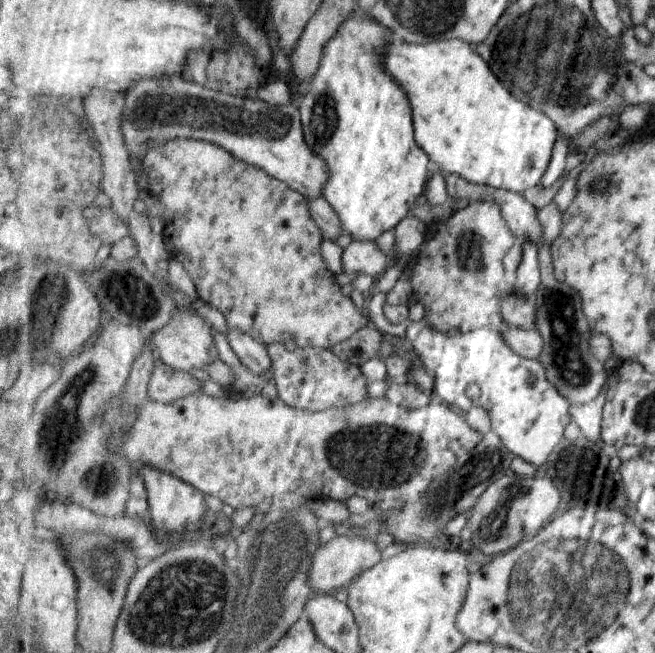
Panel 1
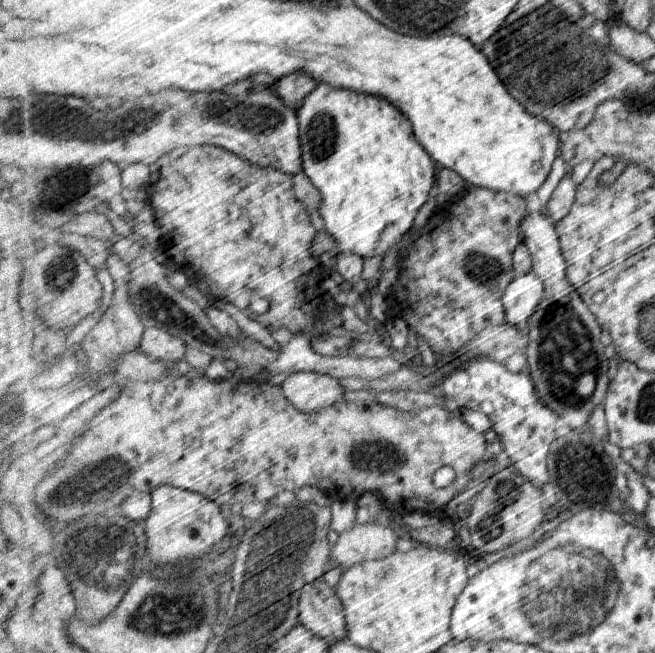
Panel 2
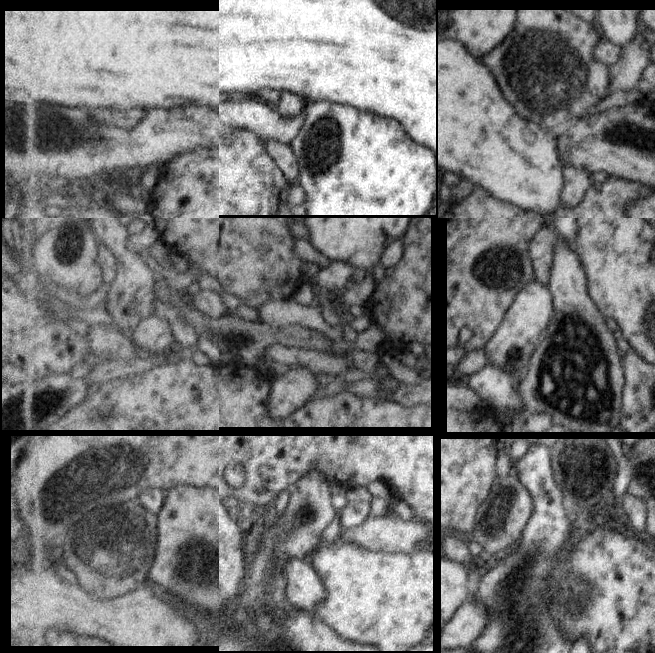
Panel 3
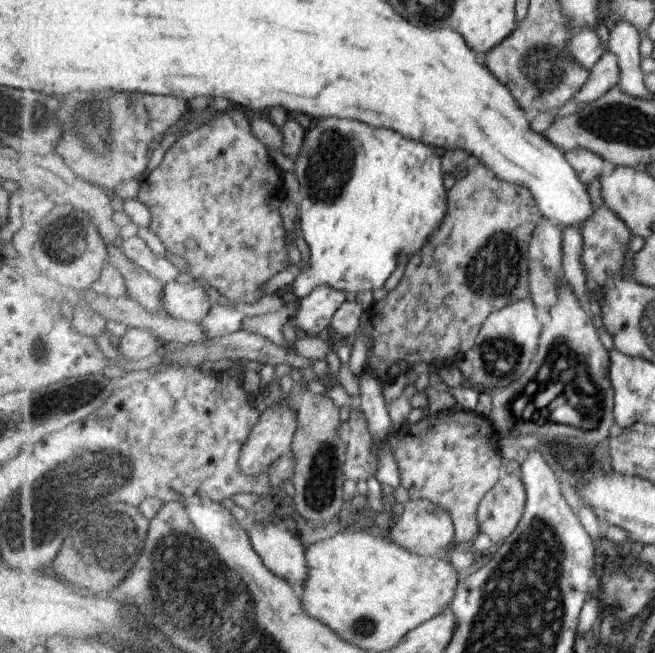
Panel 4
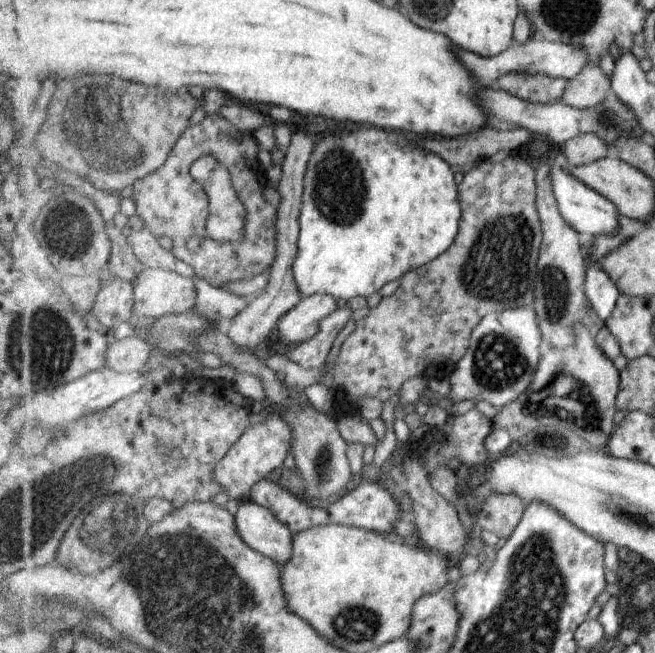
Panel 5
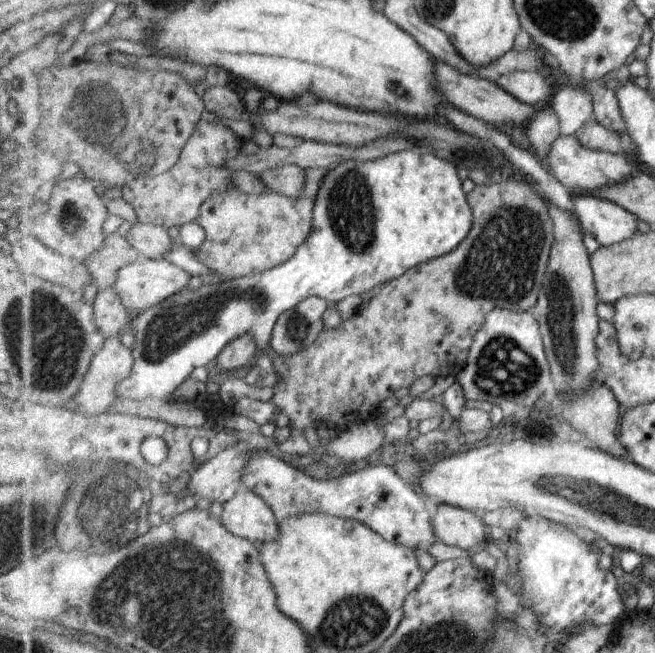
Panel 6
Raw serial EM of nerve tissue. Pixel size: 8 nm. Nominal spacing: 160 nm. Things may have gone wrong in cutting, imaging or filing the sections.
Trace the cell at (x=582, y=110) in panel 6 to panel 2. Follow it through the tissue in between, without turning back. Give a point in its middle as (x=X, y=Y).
(x=638, y=13)

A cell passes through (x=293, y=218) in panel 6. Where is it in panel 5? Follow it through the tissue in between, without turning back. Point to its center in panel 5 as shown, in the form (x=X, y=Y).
(x=228, y=216)

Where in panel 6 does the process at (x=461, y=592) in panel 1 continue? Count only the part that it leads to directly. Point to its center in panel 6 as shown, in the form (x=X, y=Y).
(x=350, y=586)

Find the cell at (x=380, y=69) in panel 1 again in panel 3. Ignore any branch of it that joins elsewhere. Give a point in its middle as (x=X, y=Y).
(x=367, y=185)

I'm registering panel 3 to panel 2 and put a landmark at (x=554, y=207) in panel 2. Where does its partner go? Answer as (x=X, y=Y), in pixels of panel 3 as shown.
(x=555, y=216)

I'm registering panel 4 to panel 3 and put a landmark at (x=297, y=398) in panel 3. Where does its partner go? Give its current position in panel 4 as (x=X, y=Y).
(x=303, y=407)

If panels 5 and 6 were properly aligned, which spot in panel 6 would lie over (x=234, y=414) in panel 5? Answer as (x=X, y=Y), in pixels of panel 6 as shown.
(x=234, y=414)

